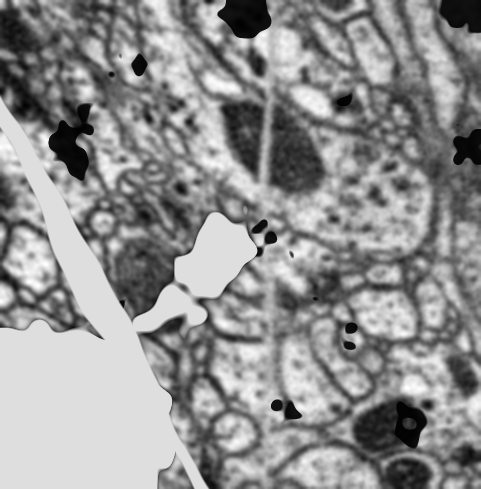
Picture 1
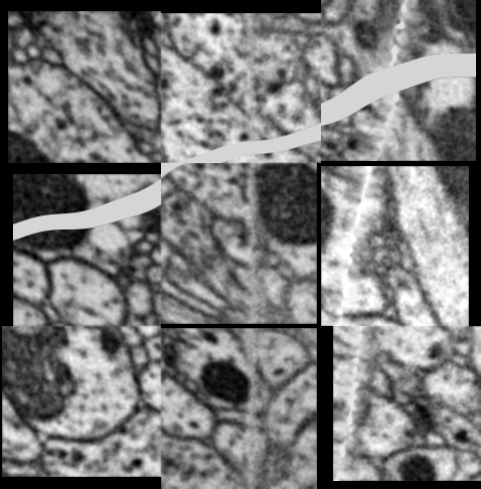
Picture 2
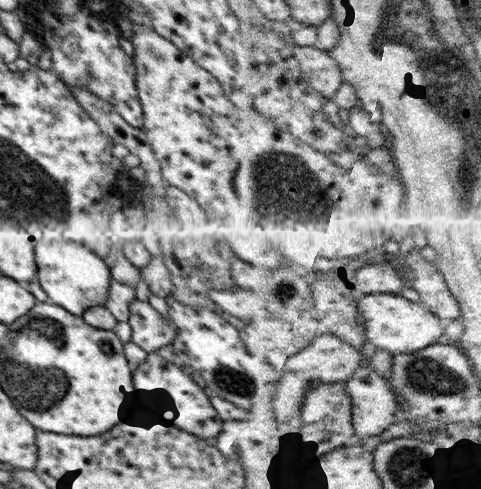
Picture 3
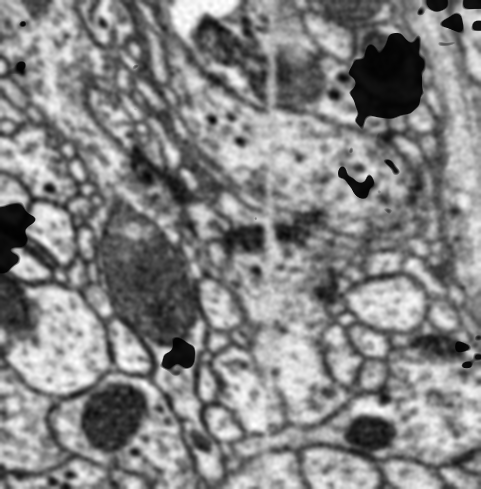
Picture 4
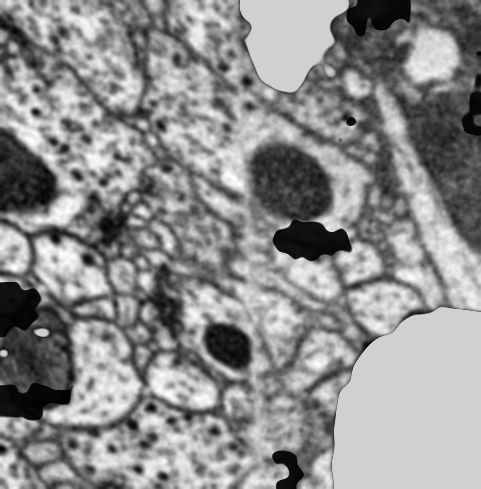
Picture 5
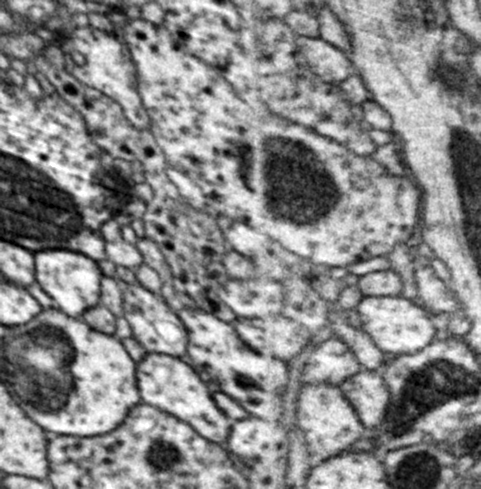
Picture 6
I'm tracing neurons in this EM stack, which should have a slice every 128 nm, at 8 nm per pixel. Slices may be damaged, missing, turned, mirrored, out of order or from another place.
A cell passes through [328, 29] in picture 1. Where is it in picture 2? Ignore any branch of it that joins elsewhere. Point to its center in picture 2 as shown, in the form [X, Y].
[326, 59]

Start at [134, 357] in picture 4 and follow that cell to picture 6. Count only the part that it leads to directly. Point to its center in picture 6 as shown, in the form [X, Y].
[167, 383]

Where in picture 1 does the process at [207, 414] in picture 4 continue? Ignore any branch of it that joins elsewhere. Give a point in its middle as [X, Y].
[233, 432]

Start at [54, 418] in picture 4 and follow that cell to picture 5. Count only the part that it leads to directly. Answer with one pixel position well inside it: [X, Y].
[158, 456]

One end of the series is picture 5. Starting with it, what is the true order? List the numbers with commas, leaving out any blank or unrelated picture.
5, 2, 3, 6, 1, 4

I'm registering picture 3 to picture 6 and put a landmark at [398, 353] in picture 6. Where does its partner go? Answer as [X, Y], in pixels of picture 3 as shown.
[395, 349]

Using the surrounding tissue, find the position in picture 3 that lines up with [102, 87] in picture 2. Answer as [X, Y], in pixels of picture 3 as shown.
[89, 89]

